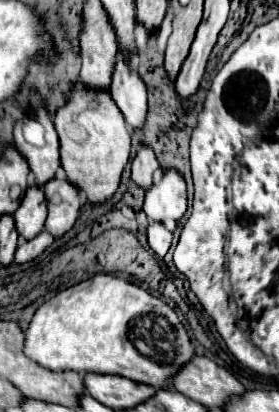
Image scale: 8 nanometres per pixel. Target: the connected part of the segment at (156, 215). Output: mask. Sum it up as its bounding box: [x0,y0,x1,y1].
[143,170,187,222]

